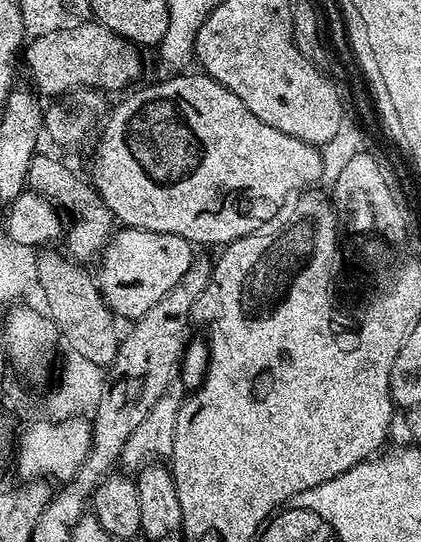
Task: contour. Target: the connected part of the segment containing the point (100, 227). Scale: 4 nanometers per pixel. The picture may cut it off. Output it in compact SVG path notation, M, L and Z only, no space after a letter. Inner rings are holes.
M36 153L27 174L27 187L30 190L45 196L50 203L54 203L68 216L71 214L75 218L72 223L70 220L69 226L66 228L65 240L67 239L68 247L66 250L76 261L88 261L87 259L91 258L94 260L106 247L108 239L113 234L111 210L105 205L105 201L99 196L99 192L95 190L94 186L86 178L83 179L78 179L61 160L54 159L51 155L43 155L43 153Z

